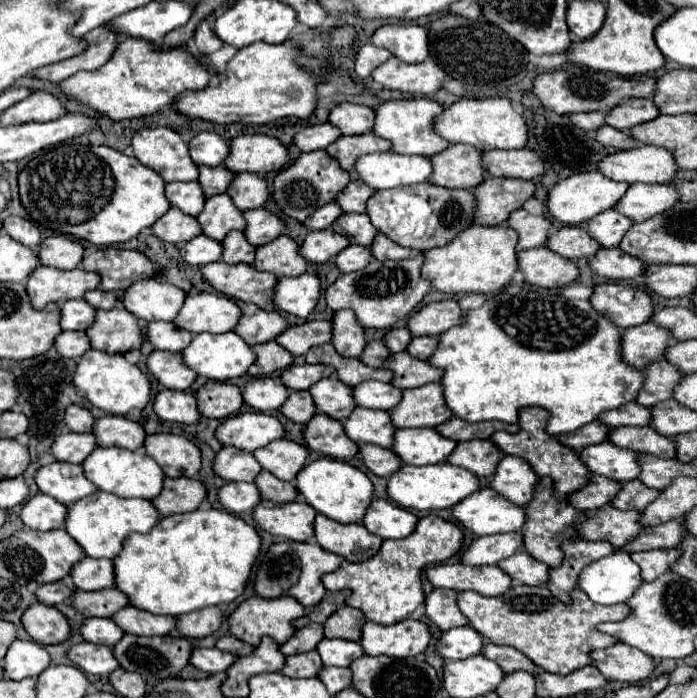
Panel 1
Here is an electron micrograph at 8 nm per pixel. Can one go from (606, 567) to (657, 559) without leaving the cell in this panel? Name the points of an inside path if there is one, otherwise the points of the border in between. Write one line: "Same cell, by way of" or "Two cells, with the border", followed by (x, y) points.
Two cells, with the border (631, 555), (631, 558), (638, 564), (638, 567), (640, 568), (642, 582)

